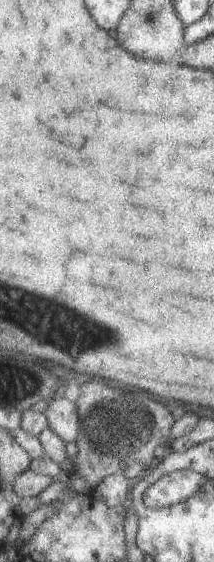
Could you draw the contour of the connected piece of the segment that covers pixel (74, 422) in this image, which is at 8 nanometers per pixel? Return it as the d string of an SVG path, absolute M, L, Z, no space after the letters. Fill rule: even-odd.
M65 397L53 399L43 406L53 432L66 442L76 442L80 437L81 417L76 401Z

